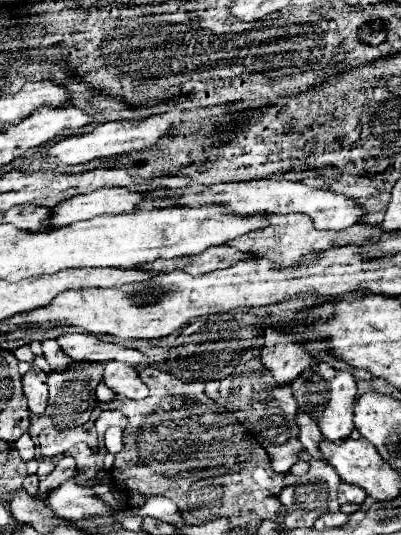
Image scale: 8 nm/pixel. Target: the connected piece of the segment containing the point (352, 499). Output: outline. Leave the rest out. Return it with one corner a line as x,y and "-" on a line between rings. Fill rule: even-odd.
340,482
338,486
338,502
340,502
340,512
352,514
358,510
358,504
362,504
366,500
366,492
362,492
362,488

